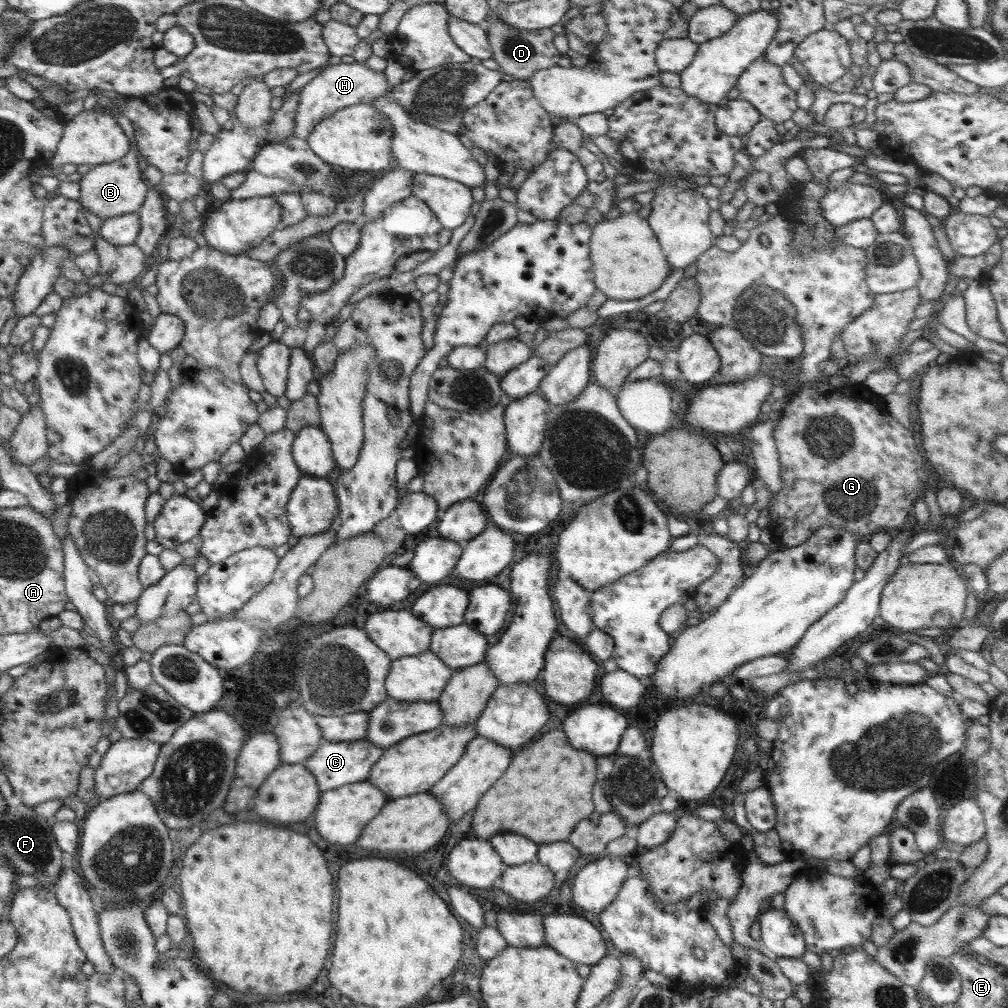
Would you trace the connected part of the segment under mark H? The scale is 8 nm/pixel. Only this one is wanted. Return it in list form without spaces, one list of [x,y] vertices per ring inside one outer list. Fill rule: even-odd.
[[[362,63],[336,64],[322,68],[321,72],[312,77],[310,82],[300,91],[297,112],[294,118],[293,135],[300,140],[307,140],[314,128],[338,110],[355,106],[356,104],[371,103],[374,99],[391,91],[391,86],[384,72],[370,70]]]

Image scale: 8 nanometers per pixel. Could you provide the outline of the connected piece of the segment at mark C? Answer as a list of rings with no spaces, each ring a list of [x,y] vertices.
[[[324,740],[318,750],[310,755],[303,765],[316,778],[320,791],[327,791],[342,785],[366,781],[368,775],[370,775],[370,769],[382,757],[382,753],[380,747],[373,746],[366,740],[349,742],[329,742]]]

